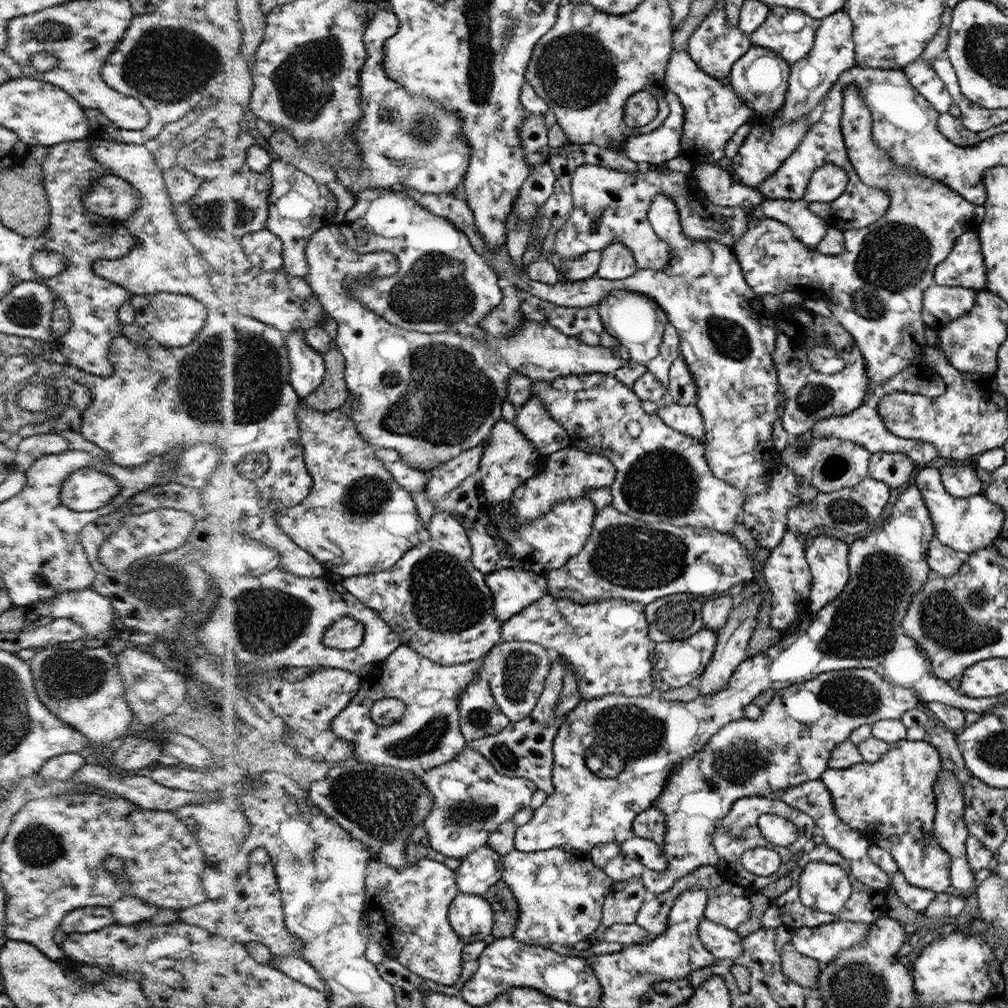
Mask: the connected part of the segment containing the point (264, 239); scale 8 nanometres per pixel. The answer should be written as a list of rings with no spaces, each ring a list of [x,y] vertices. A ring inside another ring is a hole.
[[[266,228],[244,235],[241,241],[254,267],[272,272],[284,270],[284,241],[275,231]]]

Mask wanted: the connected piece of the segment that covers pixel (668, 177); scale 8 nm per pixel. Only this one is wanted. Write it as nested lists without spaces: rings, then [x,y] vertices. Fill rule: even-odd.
[[[586,163],[576,168],[570,183],[574,208],[566,223],[556,232],[553,252],[565,262],[576,260],[587,252],[601,252],[612,242],[622,242],[634,254],[640,269],[662,270],[667,267],[671,259],[671,248],[665,240],[660,240],[656,236],[647,217],[650,205],[659,194],[665,194],[675,201],[684,234],[693,241],[717,240],[726,246],[733,247],[734,243],[746,232],[747,222],[750,219],[749,208],[743,208],[743,206],[730,208],[714,204],[699,187],[694,175],[667,170],[663,168],[663,165],[640,163],[636,172],[618,172],[602,165]]]

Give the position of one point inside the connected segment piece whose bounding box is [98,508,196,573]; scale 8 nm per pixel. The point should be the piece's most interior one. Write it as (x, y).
(155, 532)

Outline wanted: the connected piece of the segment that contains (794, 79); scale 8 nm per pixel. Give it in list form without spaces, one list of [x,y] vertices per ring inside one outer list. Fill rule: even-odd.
[[[842,8],[822,19],[822,24],[816,32],[814,48],[802,61],[791,64],[788,79],[790,85],[786,104],[780,109],[780,120],[795,121],[804,115],[810,116],[810,112],[822,104],[839,77],[854,66],[856,66],[854,23],[847,11]]]

